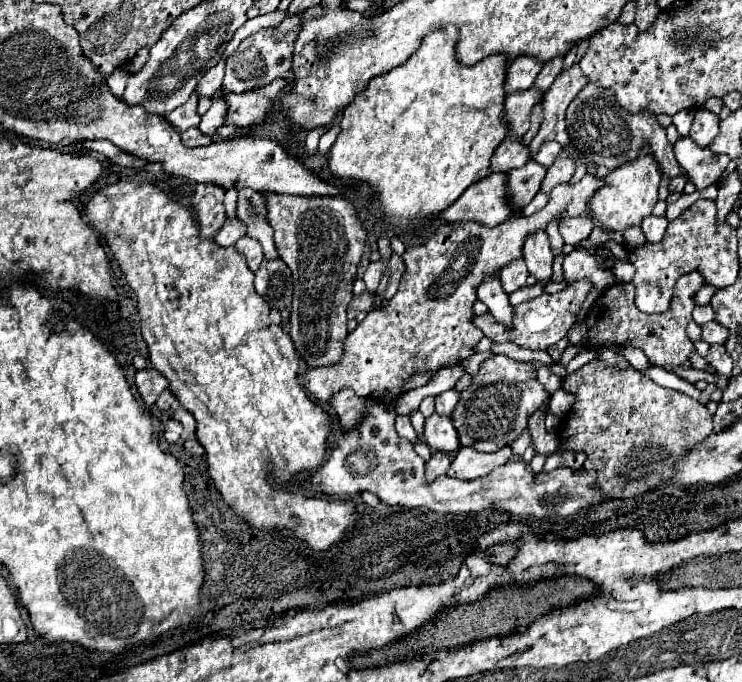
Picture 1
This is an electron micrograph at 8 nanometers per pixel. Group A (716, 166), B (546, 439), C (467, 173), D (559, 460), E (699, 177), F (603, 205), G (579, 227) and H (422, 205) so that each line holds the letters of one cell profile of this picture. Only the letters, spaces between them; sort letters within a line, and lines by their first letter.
A E
B
C H
D
F
G

